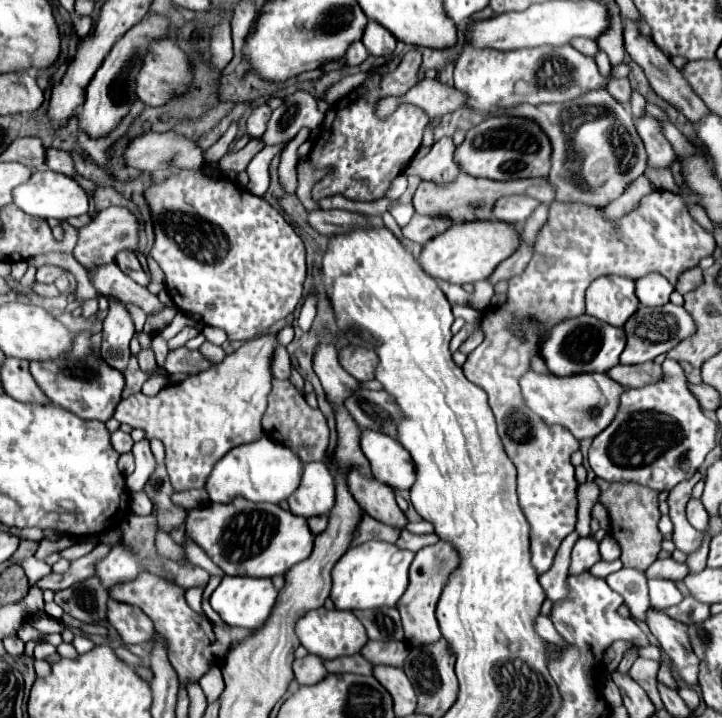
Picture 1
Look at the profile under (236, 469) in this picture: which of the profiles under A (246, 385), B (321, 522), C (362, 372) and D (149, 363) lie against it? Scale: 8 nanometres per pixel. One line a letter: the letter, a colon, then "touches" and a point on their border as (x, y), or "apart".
A: touches (227, 453)
B: apart
C: apart
D: apart

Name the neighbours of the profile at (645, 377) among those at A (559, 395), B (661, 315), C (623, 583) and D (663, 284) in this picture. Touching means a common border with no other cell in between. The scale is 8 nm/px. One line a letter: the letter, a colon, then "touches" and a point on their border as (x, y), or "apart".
A: touches (615, 380)
B: touches (635, 364)
C: apart
D: apart

